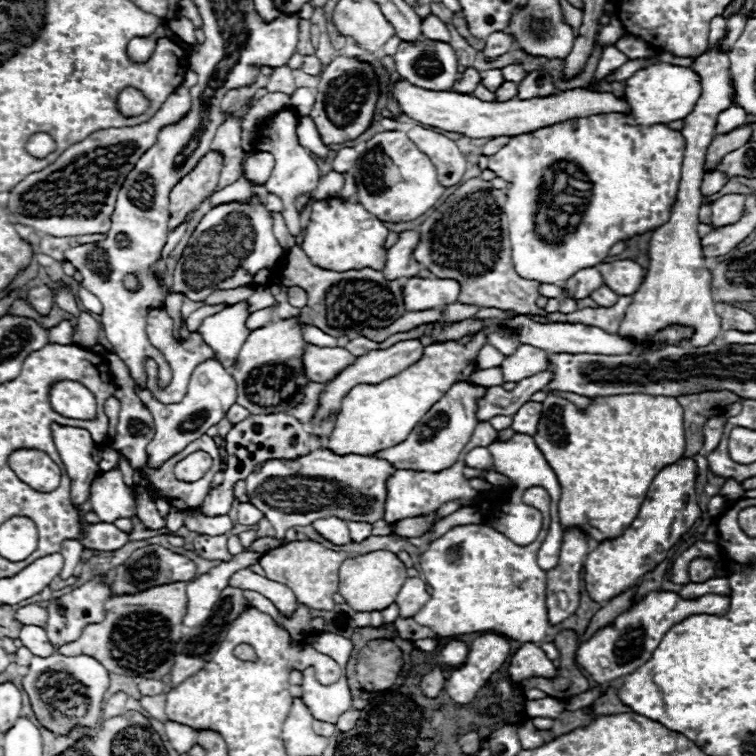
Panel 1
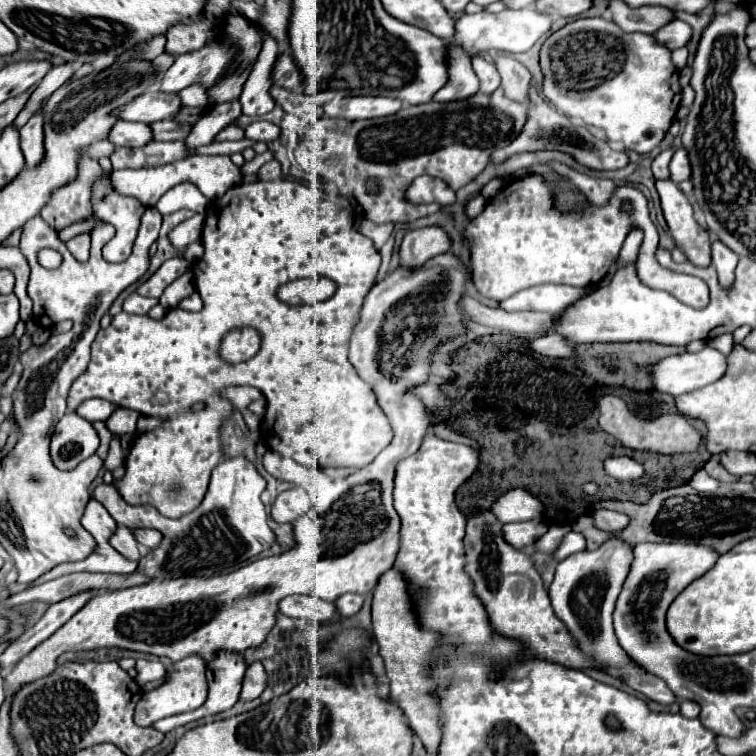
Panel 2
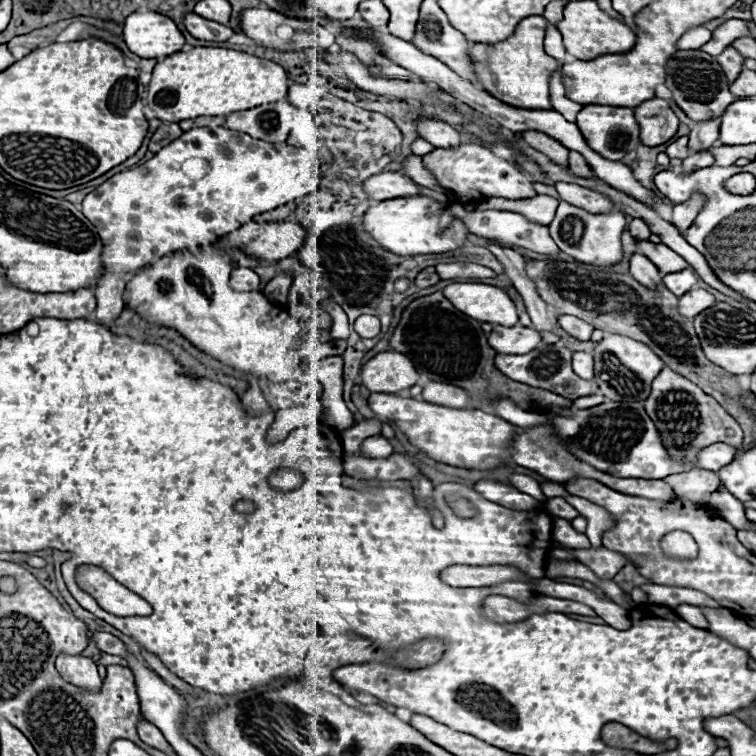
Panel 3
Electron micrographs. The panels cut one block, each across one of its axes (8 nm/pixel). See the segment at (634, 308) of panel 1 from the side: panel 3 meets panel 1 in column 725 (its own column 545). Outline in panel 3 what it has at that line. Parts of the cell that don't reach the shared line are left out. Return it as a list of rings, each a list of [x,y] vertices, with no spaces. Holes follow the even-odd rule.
[[[532,16],[520,22],[516,34],[506,42],[496,46],[472,44],[470,54],[474,60],[474,70],[484,90],[488,90],[494,98],[514,108],[526,110],[552,110],[550,102],[550,78],[558,70],[558,62],[544,52],[544,36],[546,36],[546,18]]]

